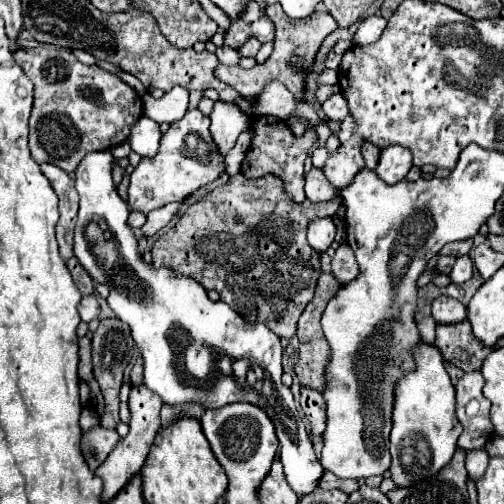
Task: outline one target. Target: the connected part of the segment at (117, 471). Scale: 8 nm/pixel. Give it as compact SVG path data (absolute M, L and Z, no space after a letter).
M144 384L132 386L128 404L130 404L130 414L132 414L130 434L120 440L120 444L110 452L110 456L104 460L104 464L96 470L96 474L104 480L104 502L108 502L120 488L124 488L124 484L142 468L142 464L146 462L146 456L150 452L150 446L156 438L156 432L160 428L160 406L162 406L160 396L148 392L148 388L144 388Z

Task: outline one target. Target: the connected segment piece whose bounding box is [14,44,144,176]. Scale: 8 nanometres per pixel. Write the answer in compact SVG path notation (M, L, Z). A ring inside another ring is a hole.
M48 44L16 48L14 60L34 84L30 150L36 162L50 162L72 176L88 152L110 150L126 142L132 126L144 114L142 100L132 86L98 64L84 66L64 48Z

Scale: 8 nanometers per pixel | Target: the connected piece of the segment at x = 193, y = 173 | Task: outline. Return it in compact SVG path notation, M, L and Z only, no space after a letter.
M198 108L188 110L186 116L170 124L170 130L162 134L160 152L152 158L142 158L142 162L132 172L132 182L128 188L128 204L132 210L150 212L168 202L178 202L188 198L200 186L210 184L224 172L224 158L216 152L216 144L208 130L208 118Z

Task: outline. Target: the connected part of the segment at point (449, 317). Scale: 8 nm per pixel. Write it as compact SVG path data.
M446 294L438 296L432 302L432 318L438 324L454 324L466 318L466 306L460 304L456 298L450 298Z

